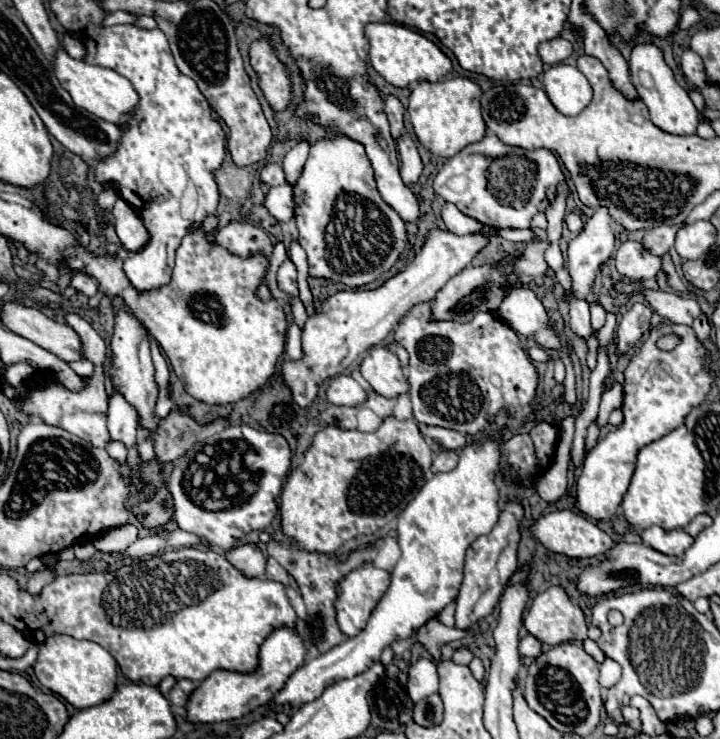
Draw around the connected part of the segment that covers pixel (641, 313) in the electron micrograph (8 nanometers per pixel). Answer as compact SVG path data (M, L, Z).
M634 303L628 313L624 313L618 321L618 353L626 353L634 341L640 341L644 333L650 331L650 317L652 317L652 309L648 307L648 303Z

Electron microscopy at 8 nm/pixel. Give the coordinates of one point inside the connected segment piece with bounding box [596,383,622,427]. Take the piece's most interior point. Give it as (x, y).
(612, 397)

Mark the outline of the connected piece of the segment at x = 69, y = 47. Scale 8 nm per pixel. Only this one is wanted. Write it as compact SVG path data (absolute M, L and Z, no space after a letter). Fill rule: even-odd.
M66 35L62 45L64 45L64 49L68 51L68 55L70 55L70 57L74 57L74 59L84 59L86 49L84 49L82 41L80 41L80 39L76 39L74 35Z

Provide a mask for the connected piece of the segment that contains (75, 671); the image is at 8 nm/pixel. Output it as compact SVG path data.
M66 635L48 639L44 645L38 645L38 661L34 671L44 687L62 695L76 709L102 705L116 691L116 659L104 647L92 641L76 641Z

